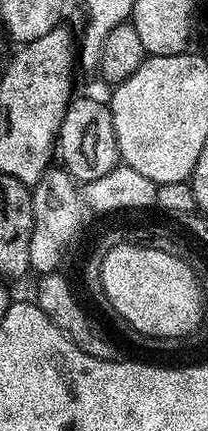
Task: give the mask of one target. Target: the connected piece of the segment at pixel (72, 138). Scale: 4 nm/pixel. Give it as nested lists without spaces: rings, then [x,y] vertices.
[[[76,95],[65,110],[61,130],[57,141],[57,156],[63,159],[62,167],[76,181],[96,180],[120,163],[119,147],[113,130],[113,118],[110,107],[91,96]]]

